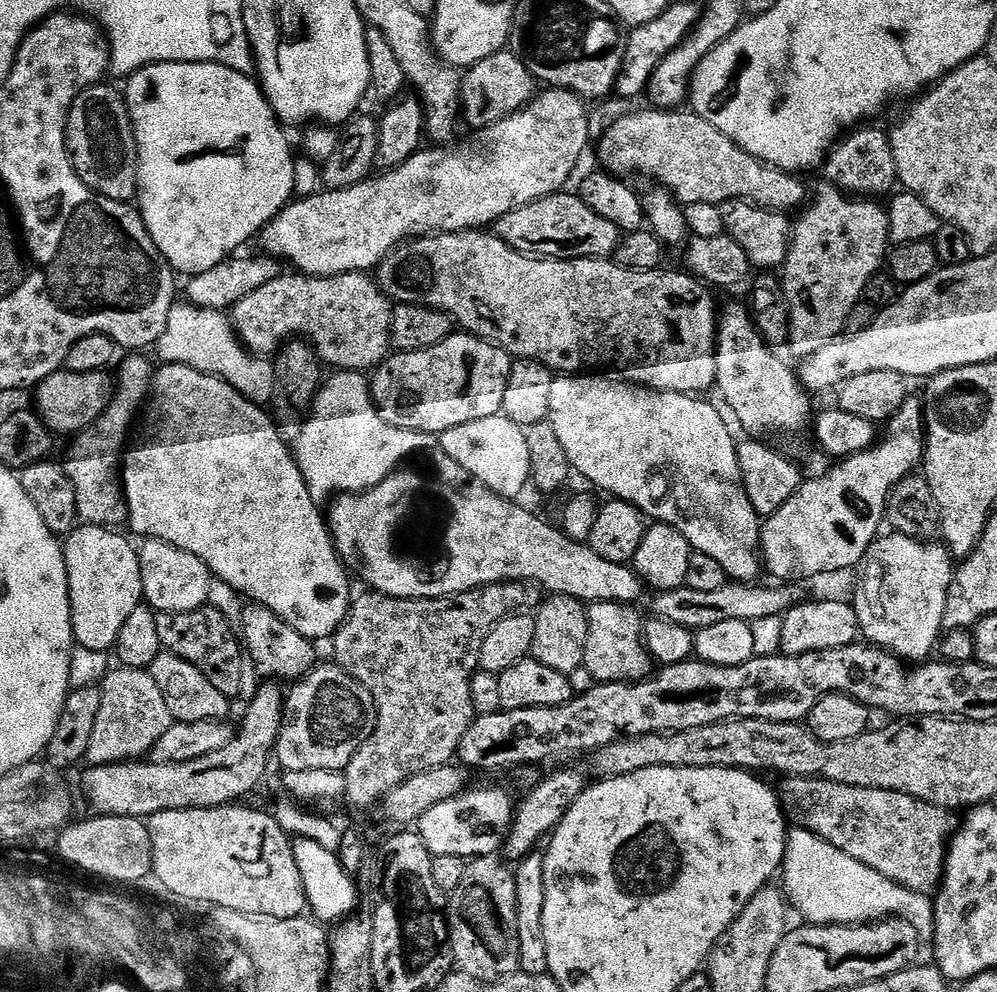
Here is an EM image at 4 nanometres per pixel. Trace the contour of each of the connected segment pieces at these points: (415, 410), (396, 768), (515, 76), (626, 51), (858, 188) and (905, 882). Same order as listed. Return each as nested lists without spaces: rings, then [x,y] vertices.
[[[453,334],[417,352],[389,355],[371,373],[372,401],[390,426],[439,434],[454,426],[501,415],[502,394],[513,363],[513,357],[490,340]]]
[[[505,582],[503,584],[487,584],[481,588],[471,588],[465,592],[459,592],[453,596],[439,596],[433,600],[399,600],[393,596],[384,596],[380,592],[371,590],[365,591],[365,596],[357,595],[352,601],[352,607],[348,609],[348,616],[336,630],[336,635],[331,641],[332,648],[336,651],[334,657],[335,663],[346,674],[350,674],[358,682],[362,682],[362,686],[366,686],[366,690],[370,690],[370,694],[376,703],[376,725],[370,734],[370,738],[362,745],[354,754],[354,758],[349,762],[343,774],[346,778],[346,790],[344,796],[356,808],[364,808],[367,804],[383,801],[390,790],[394,790],[402,782],[406,782],[414,774],[425,772],[431,768],[437,768],[443,764],[449,763],[453,759],[454,753],[460,747],[460,740],[466,734],[466,730],[472,724],[476,711],[472,705],[470,698],[470,682],[472,676],[480,668],[480,655],[482,654],[482,642],[486,642],[486,634],[490,634],[490,630],[499,620],[505,620],[507,616],[519,613],[529,604],[532,610],[540,607],[542,603],[542,592],[539,587],[533,586],[528,582]]]
[[[511,50],[495,52],[490,54],[490,58],[482,58],[482,62],[467,69],[462,77],[463,88],[460,96],[462,108],[476,130],[483,130],[488,125],[496,124],[510,114],[522,110],[538,92],[536,77],[530,74],[523,60]]]
[[[673,2],[654,22],[646,22],[642,26],[631,29],[626,36],[626,43],[622,48],[620,61],[620,75],[616,78],[615,95],[620,98],[626,96],[645,95],[648,80],[654,74],[656,67],[666,58],[666,54],[677,51],[683,45],[685,38],[700,20],[701,9],[692,4]]]
[[[868,126],[857,127],[855,131],[848,134],[853,134],[853,136],[845,135],[828,153],[822,165],[823,179],[832,183],[840,191],[847,192],[857,198],[884,198],[898,184],[894,154],[892,153],[892,141],[885,129],[883,132],[880,128],[864,127]]]
[[[789,776],[783,781],[784,785],[779,785],[778,795],[780,798],[780,806],[784,810],[785,817],[795,827],[804,828],[808,832],[813,832],[815,836],[820,836],[830,846],[834,846],[838,850],[842,850],[850,858],[854,858],[858,862],[862,862],[866,866],[870,866],[870,870],[878,870],[878,874],[882,874],[887,880],[893,880],[895,884],[900,884],[903,888],[908,888],[912,892],[921,894],[935,893],[940,887],[941,880],[944,879],[944,857],[950,843],[950,833],[954,828],[954,820],[952,820],[945,809],[922,802],[918,798],[910,798],[906,794],[898,794],[890,790],[874,790],[873,788],[863,788],[862,786],[846,786],[838,782],[830,782],[829,780],[818,780],[815,776]]]

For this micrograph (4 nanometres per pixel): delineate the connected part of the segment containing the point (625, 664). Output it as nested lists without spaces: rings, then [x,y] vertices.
[[[605,600],[588,608],[588,641],[584,668],[596,682],[631,682],[646,680],[653,675],[654,661],[644,647],[644,620],[635,607],[611,604]]]

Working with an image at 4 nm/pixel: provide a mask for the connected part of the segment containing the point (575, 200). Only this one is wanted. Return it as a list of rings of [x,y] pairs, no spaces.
[[[564,195],[544,196],[541,200],[510,210],[496,221],[495,235],[510,245],[514,251],[522,252],[525,256],[550,260],[591,260],[611,257],[622,239],[620,229],[614,226],[614,222],[606,222],[606,218],[598,218],[598,214],[594,214],[594,210],[590,210],[590,206],[586,206],[586,202],[582,202],[579,195]]]

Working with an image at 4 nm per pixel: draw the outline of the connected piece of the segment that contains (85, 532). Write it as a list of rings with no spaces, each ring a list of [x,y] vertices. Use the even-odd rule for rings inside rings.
[[[79,525],[64,542],[68,590],[71,594],[72,629],[75,643],[99,652],[113,649],[123,623],[144,597],[139,553],[113,529]]]

